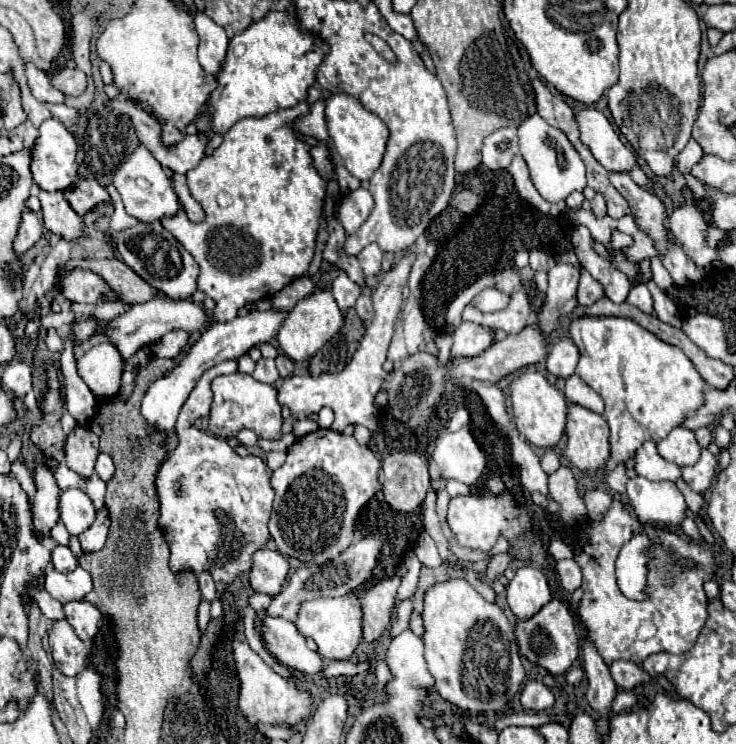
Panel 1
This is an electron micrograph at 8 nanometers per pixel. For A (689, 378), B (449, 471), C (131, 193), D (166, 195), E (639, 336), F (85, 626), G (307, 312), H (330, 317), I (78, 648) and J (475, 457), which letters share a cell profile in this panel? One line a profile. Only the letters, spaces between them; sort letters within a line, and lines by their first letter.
A E
B J
C D
F
G H
I

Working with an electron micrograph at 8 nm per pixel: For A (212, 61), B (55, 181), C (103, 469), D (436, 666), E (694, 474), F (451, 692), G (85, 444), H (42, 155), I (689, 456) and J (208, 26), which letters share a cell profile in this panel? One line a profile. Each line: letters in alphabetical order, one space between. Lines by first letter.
A J
B H
C
D F
E
G
I

